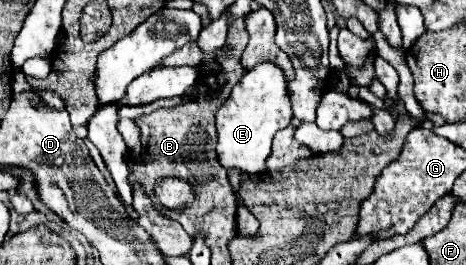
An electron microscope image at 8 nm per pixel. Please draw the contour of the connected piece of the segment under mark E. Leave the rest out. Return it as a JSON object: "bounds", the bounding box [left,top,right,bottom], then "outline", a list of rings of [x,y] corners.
{"bounds":[216,62,292,174],"outline":[[[272,62],[258,64],[254,70],[244,72],[240,82],[232,88],[230,98],[216,114],[218,144],[216,152],[226,170],[238,168],[244,174],[264,172],[264,160],[270,156],[272,138],[278,130],[286,128],[292,120],[292,108],[288,100],[288,82],[280,66]]]}

